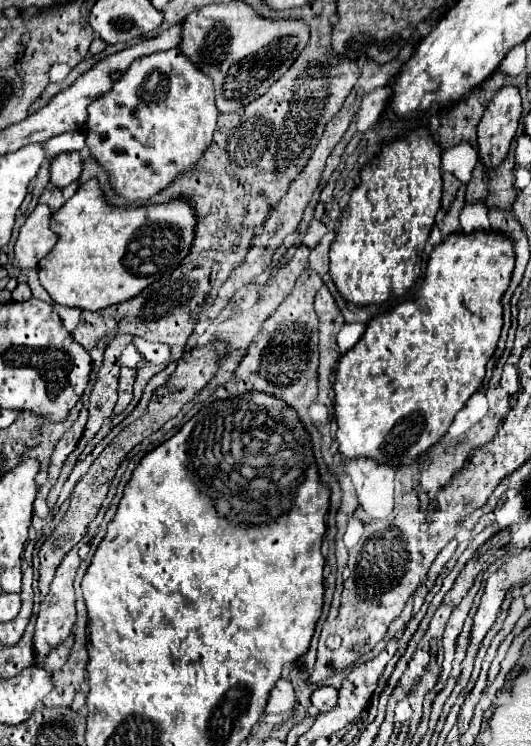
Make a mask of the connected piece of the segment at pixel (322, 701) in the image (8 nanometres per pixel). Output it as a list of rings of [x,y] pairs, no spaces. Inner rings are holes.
[[[322,686],[322,688],[318,688],[318,690],[312,692],[310,700],[312,700],[312,704],[314,704],[320,712],[328,712],[328,710],[332,710],[332,708],[336,706],[336,702],[338,702],[338,690],[332,688],[332,686]]]

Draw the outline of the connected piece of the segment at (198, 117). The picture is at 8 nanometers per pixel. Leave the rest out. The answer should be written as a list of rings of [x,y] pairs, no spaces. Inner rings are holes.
[[[170,48],[136,58],[124,76],[114,82],[110,92],[92,100],[84,122],[84,136],[90,156],[108,172],[112,190],[130,202],[146,202],[156,196],[156,192],[164,190],[176,176],[196,166],[200,156],[212,144],[216,118],[218,110],[214,104],[212,80],[192,66],[178,48]]]

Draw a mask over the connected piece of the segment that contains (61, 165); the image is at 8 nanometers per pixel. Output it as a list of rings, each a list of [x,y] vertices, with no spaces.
[[[78,152],[58,154],[50,162],[50,182],[60,190],[66,188],[68,184],[76,182],[80,172],[82,172],[82,158]]]

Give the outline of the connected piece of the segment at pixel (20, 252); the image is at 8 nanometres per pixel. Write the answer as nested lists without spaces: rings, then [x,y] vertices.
[[[38,204],[26,218],[14,244],[12,260],[14,268],[18,270],[36,268],[38,262],[54,248],[56,236],[50,230],[50,216],[52,216],[50,208],[46,204]]]

